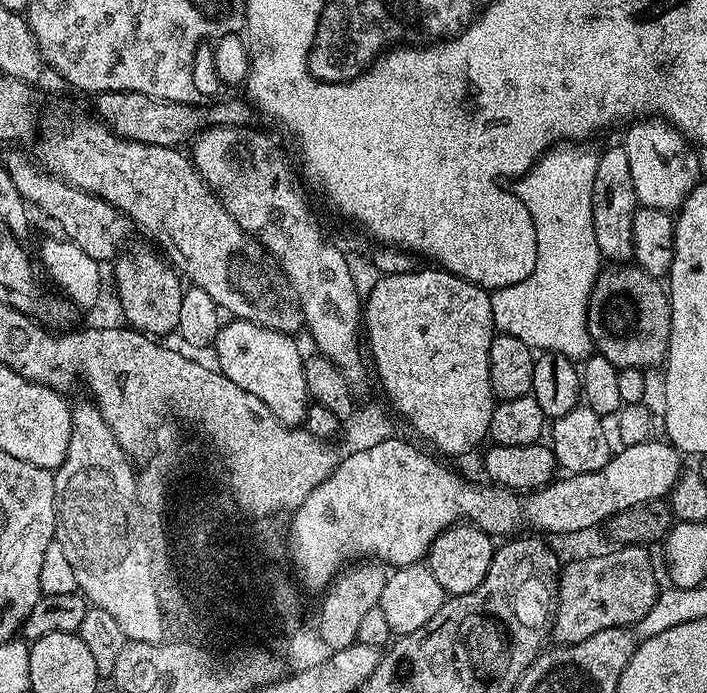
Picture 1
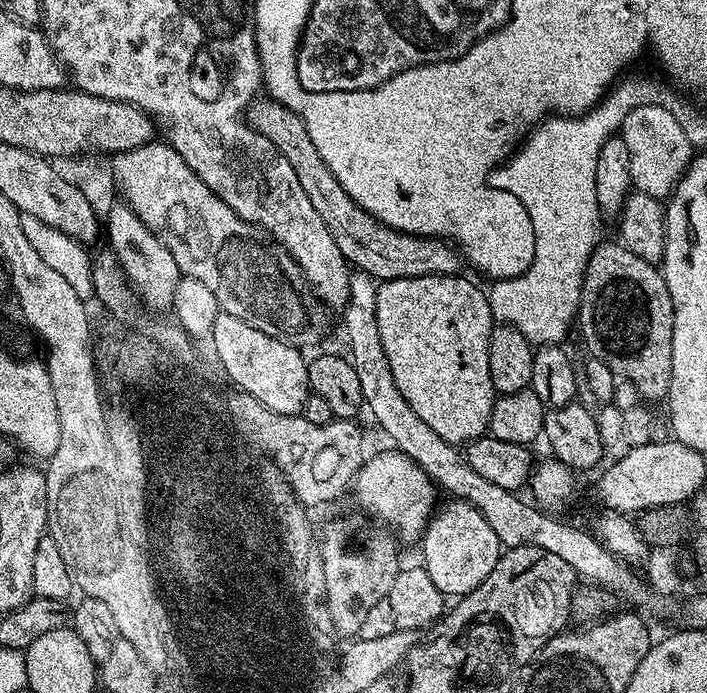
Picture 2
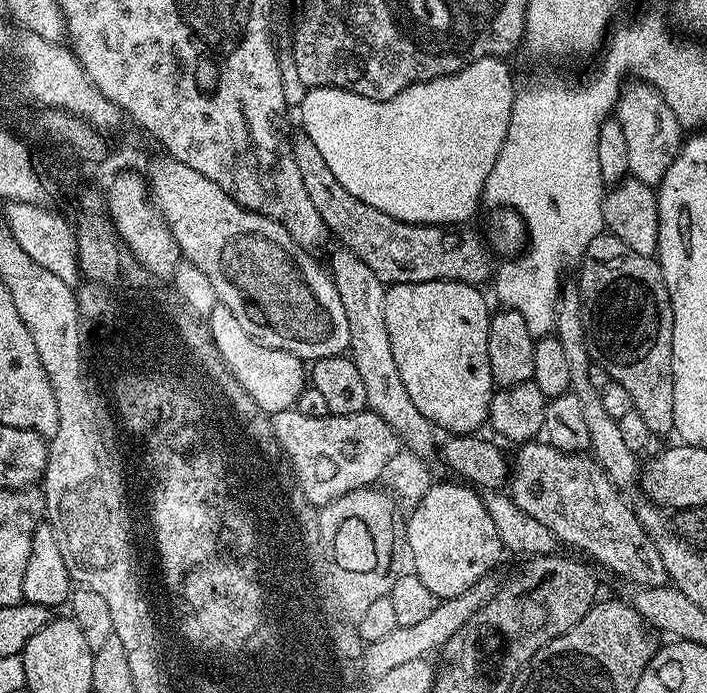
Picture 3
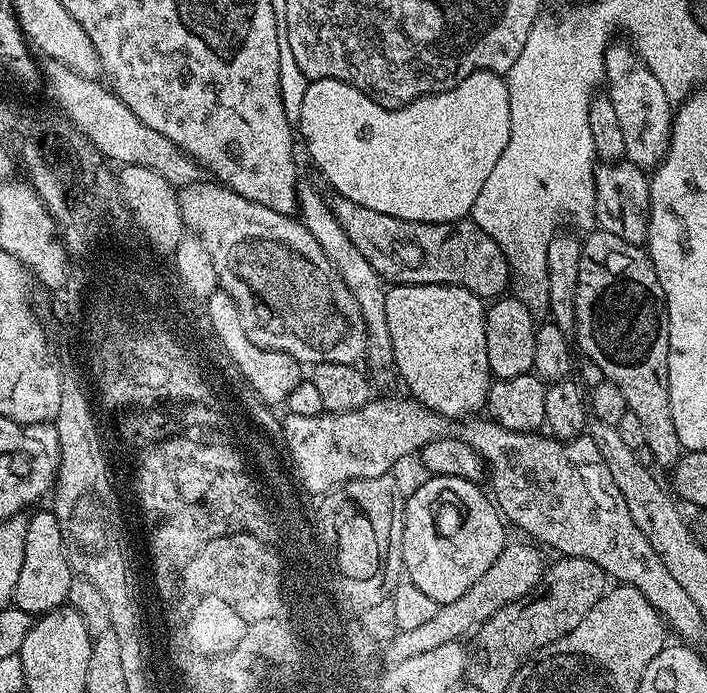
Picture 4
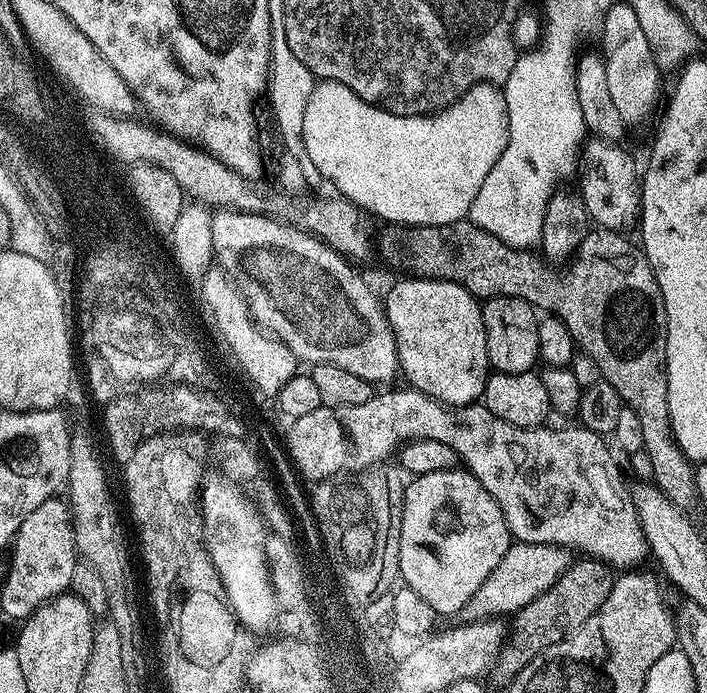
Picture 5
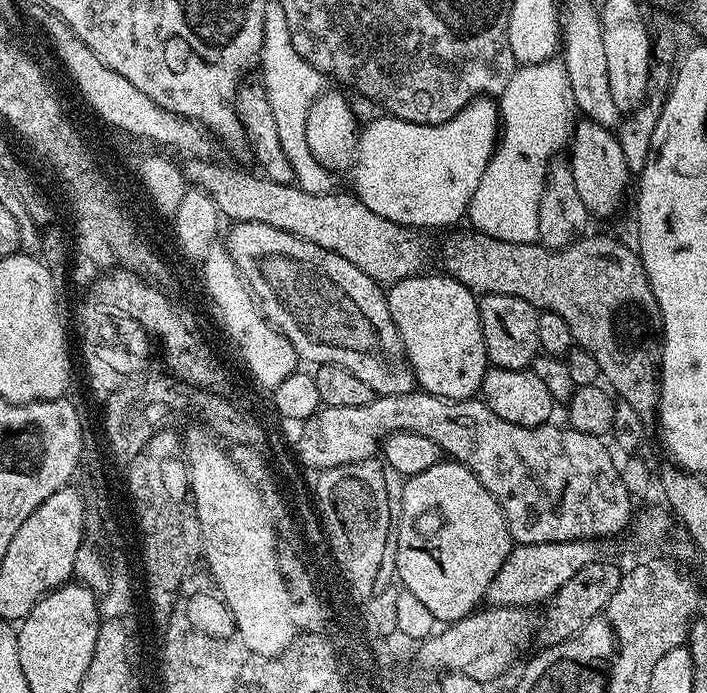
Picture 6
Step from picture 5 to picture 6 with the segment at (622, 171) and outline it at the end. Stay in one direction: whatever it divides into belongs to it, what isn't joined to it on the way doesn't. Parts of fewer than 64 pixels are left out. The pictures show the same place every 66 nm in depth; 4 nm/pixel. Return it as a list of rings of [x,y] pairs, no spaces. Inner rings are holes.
[[[585,118],[581,119],[572,134],[571,152],[570,167],[574,174],[574,186],[578,186],[578,194],[582,198],[582,206],[586,206],[593,217],[614,215],[624,200],[630,175],[617,133]]]

